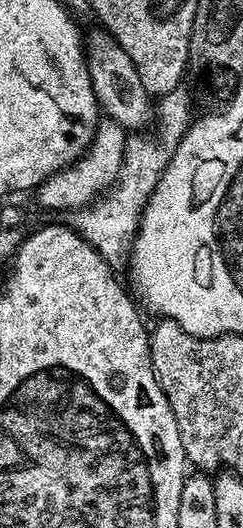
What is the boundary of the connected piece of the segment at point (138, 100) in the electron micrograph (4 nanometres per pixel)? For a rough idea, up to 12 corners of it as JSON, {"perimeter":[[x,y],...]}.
{"perimeter":[[103,27],[87,30],[84,56],[96,104],[140,131],[153,98],[130,55]]}

